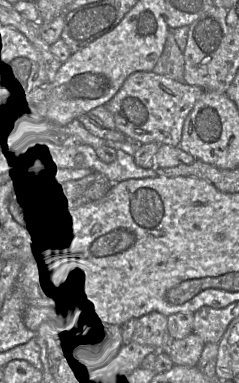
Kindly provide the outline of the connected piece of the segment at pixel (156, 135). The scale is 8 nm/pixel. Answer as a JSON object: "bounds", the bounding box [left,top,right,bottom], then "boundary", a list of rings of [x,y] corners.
{"bounds":[105,71,204,146],"boundary":[[[137,71],[126,78],[119,91],[105,106],[114,118],[116,129],[126,138],[142,144],[156,142],[179,146],[185,119],[204,92],[199,86],[153,71]]]}

